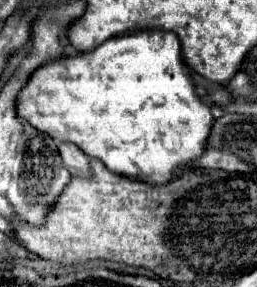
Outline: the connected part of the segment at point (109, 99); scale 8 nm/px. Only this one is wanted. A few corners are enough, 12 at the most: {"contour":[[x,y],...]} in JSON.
{"contour":[[179,36],[43,64],[19,116],[167,184],[215,122]]}

